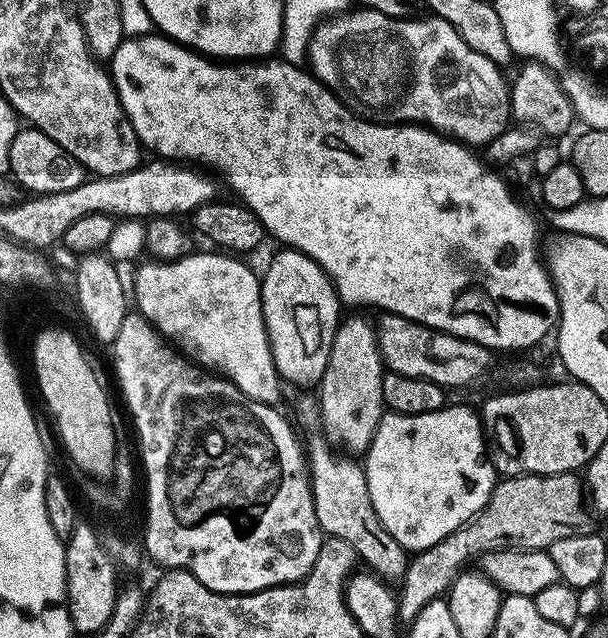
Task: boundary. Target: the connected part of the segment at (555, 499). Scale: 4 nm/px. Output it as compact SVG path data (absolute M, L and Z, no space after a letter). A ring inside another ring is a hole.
M574 472L548 477L538 477L532 473L507 475L496 480L485 507L481 507L477 515L457 527L457 531L445 535L441 543L418 550L408 560L407 570L397 589L399 621L411 622L421 611L421 607L425 607L425 603L440 600L459 574L470 566L467 564L471 560L472 564L485 554L502 549L550 550L557 539L584 532L588 528L587 515L589 516L585 508L585 489Z

